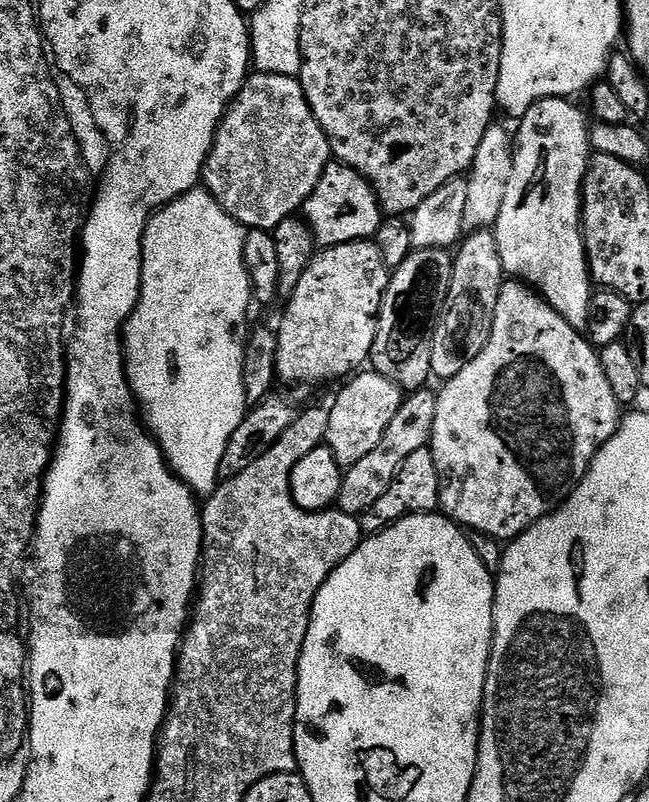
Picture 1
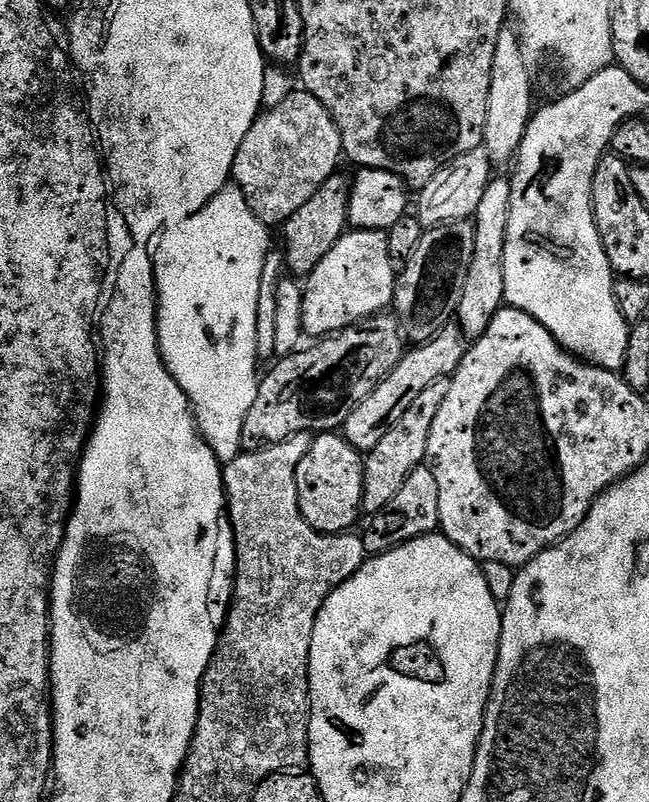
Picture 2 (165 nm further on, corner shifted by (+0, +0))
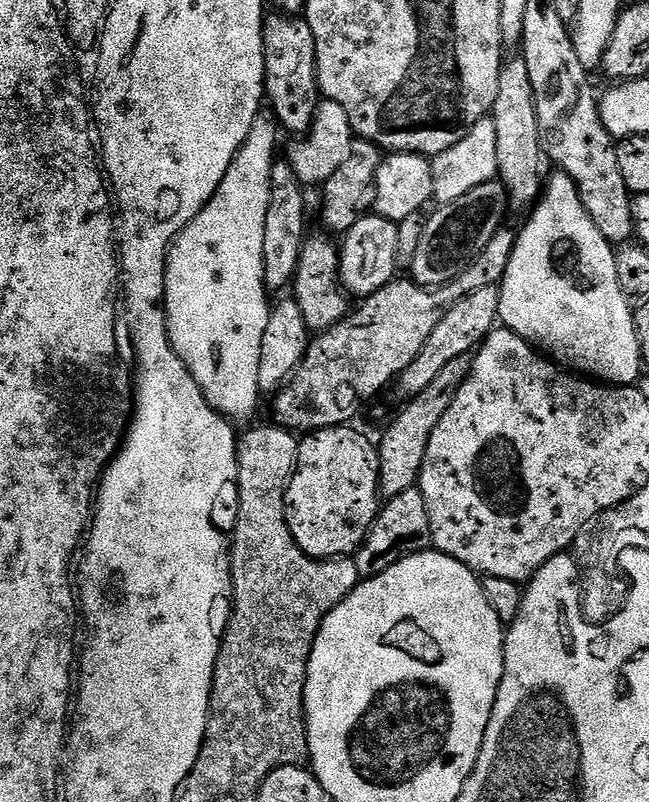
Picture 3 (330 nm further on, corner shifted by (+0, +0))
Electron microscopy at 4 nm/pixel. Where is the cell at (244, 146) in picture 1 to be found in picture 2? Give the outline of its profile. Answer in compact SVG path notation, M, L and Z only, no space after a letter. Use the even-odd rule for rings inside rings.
M294 90L286 102L278 102L278 106L264 108L257 116L254 126L250 126L246 138L242 138L242 146L238 146L238 154L234 158L232 167L232 180L246 194L246 203L250 210L262 223L269 226L283 225L299 210L310 197L341 167L342 149L340 147L340 135L338 126L334 126L334 118L314 98L314 94L303 90Z

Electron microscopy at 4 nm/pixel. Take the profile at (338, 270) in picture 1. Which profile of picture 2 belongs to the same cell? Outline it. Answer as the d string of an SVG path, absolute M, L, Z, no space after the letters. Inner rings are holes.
M345 231L334 250L330 250L330 254L326 254L303 281L302 326L305 337L333 336L344 328L367 321L369 316L378 316L391 309L396 299L397 279L385 233Z

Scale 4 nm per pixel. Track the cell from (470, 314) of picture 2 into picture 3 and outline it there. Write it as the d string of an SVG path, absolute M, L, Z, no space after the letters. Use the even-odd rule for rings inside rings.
M523 58L505 59L504 67L498 78L498 98L494 98L490 118L494 122L494 130L498 130L498 179L508 191L508 207L513 213L535 205L542 195L542 176L540 180L540 139L538 138L538 114L534 106L534 86L530 86L530 74L526 70Z

